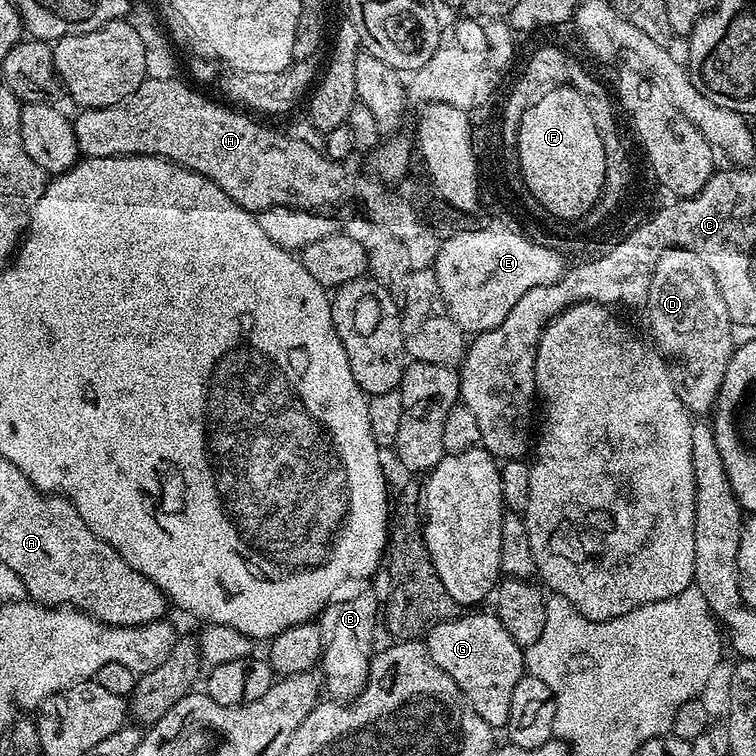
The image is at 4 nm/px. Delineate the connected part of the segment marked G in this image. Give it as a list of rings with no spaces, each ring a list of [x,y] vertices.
[[[476,610],[473,616],[457,615],[451,620],[435,624],[426,637],[430,658],[450,678],[468,700],[471,708],[493,730],[500,730],[510,718],[510,698],[514,698],[514,686],[526,675],[525,649],[510,638],[506,626],[491,611]]]

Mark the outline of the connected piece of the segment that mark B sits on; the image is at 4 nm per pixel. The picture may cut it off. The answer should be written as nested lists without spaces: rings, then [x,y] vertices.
[[[364,578],[342,582],[328,599],[328,605],[318,617],[324,648],[320,651],[318,671],[322,688],[333,701],[351,702],[366,686],[370,651],[364,644],[372,640],[376,632],[376,592]]]

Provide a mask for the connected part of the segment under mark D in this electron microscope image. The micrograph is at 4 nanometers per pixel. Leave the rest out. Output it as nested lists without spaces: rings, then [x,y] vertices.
[[[688,248],[663,252],[652,272],[646,311],[653,345],[668,363],[682,404],[696,416],[711,413],[736,345],[726,300],[703,257]]]

